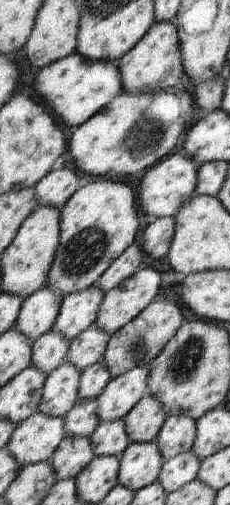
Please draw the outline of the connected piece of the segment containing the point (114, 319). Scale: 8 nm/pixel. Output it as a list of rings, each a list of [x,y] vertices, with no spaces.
[[[148,261],[122,284],[105,293],[95,324],[112,335],[158,298],[161,277]]]

